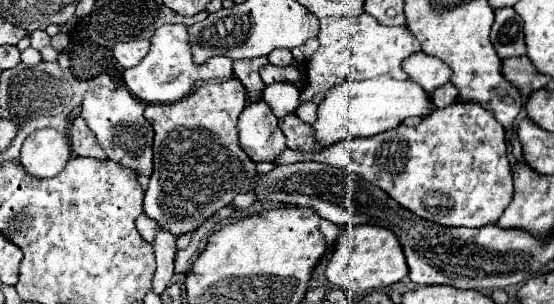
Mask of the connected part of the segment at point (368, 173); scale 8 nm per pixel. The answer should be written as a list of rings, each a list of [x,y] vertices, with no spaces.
[[[452,103],[446,109],[436,109],[434,113],[430,113],[430,117],[424,117],[416,127],[400,125],[392,131],[380,133],[378,137],[354,137],[354,141],[342,141],[342,145],[322,149],[322,153],[302,153],[286,149],[276,159],[276,165],[296,161],[318,161],[358,173],[360,177],[386,191],[394,201],[398,201],[402,207],[410,209],[418,217],[446,227],[490,225],[502,215],[506,203],[510,203],[510,197],[514,193],[510,181],[510,161],[506,153],[504,127],[494,119],[494,115],[488,109],[480,109],[480,105],[474,103]]]

